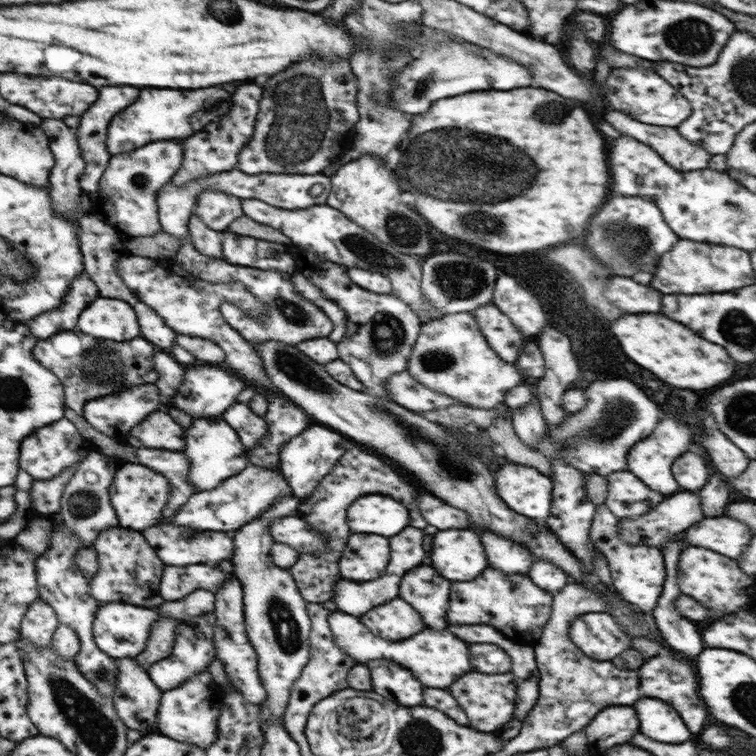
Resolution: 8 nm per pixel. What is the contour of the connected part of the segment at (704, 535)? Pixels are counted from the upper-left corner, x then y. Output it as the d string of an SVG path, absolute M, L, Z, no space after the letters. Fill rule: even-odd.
M705 516L681 534L686 546L704 547L732 559L738 559L752 540L752 529L728 516Z

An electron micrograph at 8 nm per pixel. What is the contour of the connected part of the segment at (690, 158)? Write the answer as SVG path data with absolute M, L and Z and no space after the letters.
M608 112L606 120L622 134L647 144L660 155L672 168L680 171L694 171L706 169L712 155L703 145L692 143L683 138L677 128L654 127L644 124L622 114L622 112Z

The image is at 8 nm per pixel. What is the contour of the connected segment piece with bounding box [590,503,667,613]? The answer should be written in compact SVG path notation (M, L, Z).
M604 503L598 505L590 528L590 539L607 558L612 582L621 598L642 612L651 613L658 604L666 582L664 554L659 547L646 543L635 545L624 541L618 533L618 520Z

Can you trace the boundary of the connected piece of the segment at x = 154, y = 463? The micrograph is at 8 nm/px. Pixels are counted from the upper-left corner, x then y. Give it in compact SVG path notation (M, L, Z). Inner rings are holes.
M138 448L136 450L138 463L158 472L158 475L164 476L170 484L172 496L168 498L162 520L168 520L174 516L178 508L196 493L195 487L191 484L190 459L184 451L169 451L156 448Z

